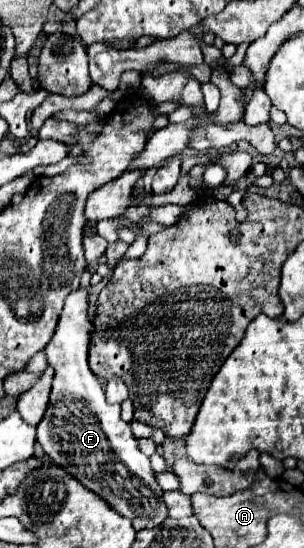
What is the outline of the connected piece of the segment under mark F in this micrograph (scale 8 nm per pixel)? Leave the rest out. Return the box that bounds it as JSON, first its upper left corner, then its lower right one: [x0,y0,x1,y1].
[37,289,167,529]

